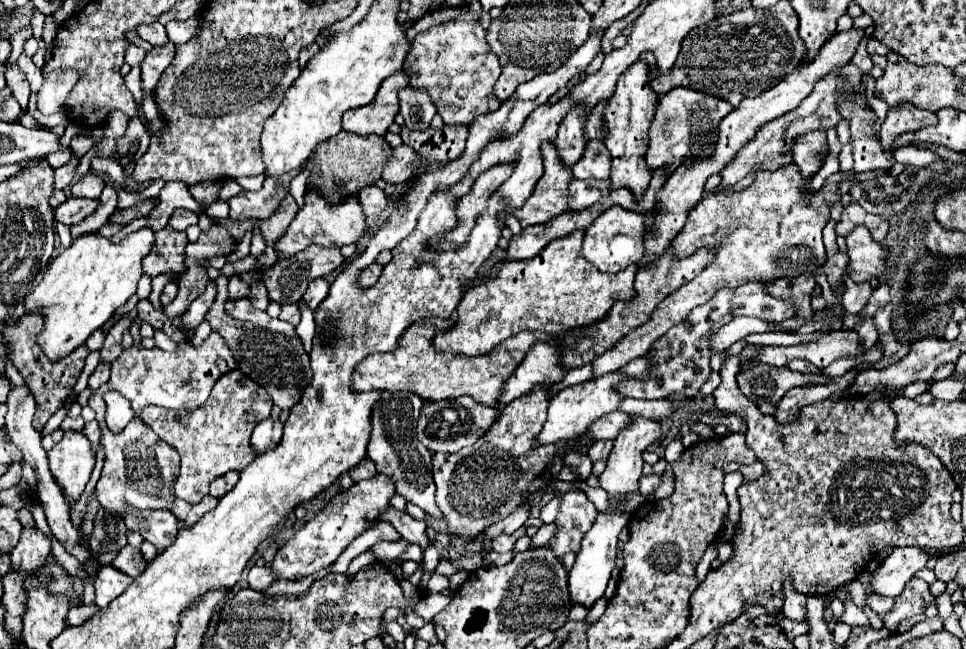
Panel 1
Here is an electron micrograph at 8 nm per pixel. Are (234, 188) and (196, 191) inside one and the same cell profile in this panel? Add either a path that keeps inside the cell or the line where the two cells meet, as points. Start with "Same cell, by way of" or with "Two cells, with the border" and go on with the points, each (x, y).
Two cells, with the border (217, 201), (223, 181)

